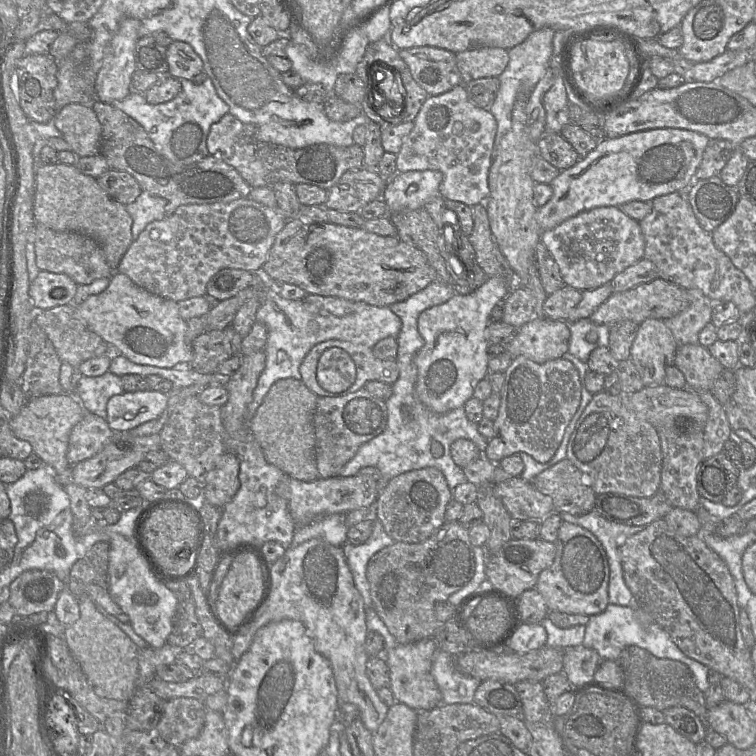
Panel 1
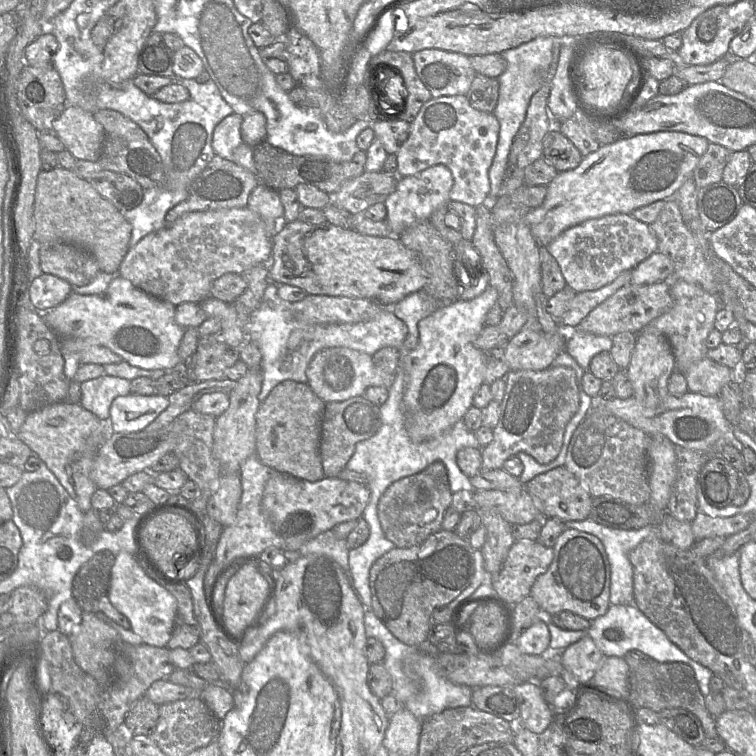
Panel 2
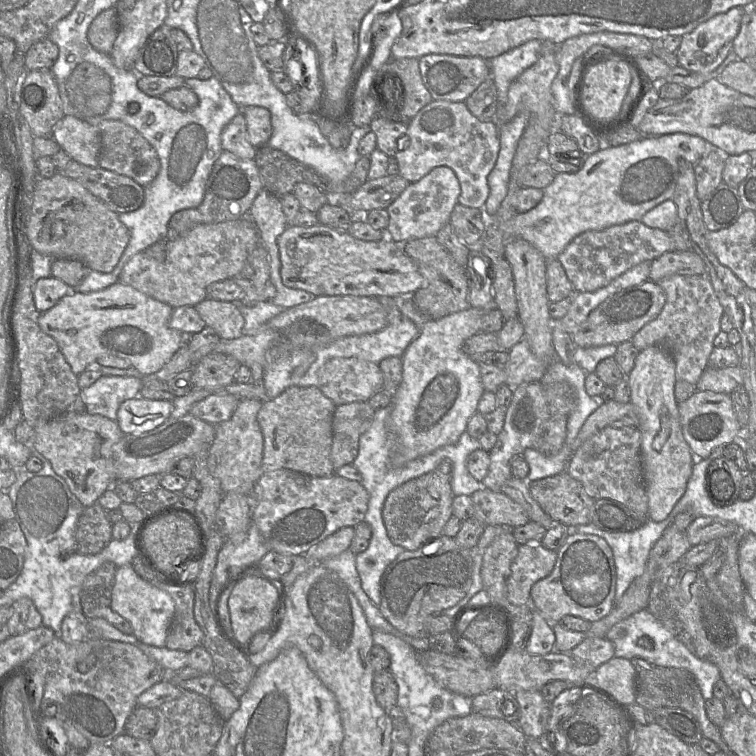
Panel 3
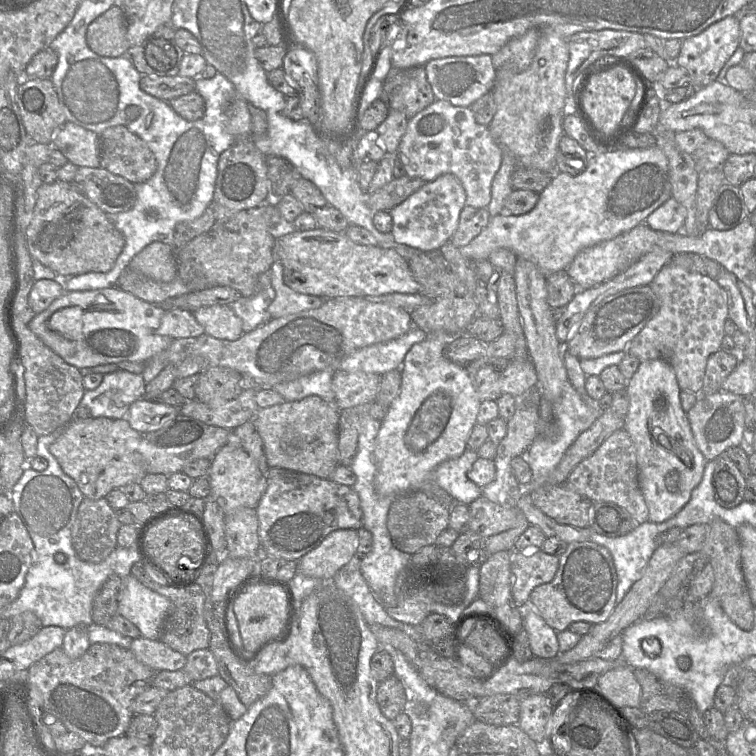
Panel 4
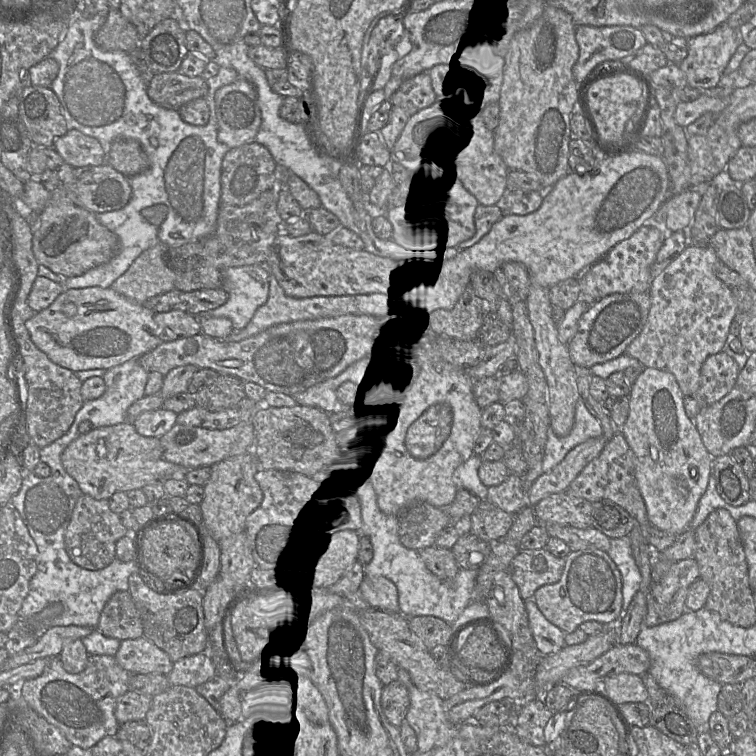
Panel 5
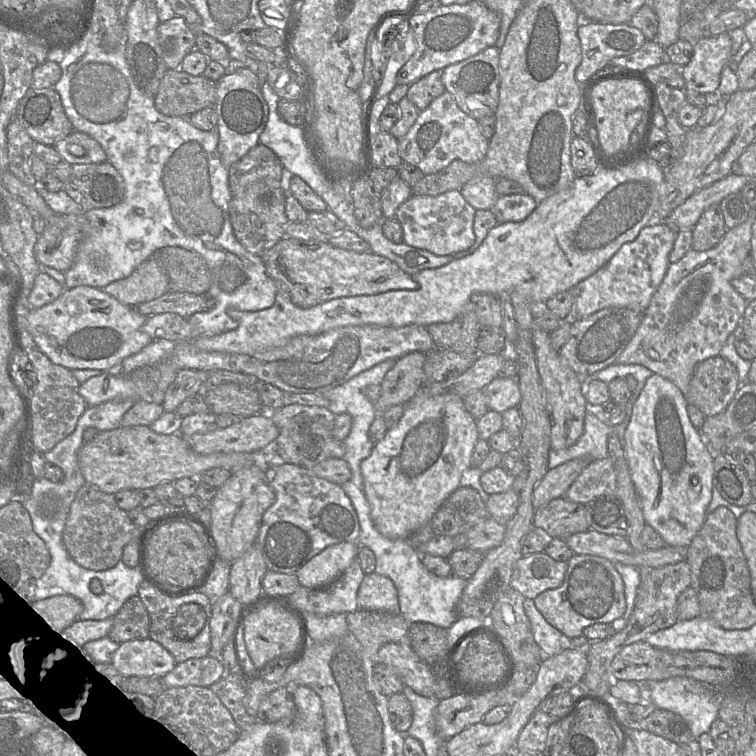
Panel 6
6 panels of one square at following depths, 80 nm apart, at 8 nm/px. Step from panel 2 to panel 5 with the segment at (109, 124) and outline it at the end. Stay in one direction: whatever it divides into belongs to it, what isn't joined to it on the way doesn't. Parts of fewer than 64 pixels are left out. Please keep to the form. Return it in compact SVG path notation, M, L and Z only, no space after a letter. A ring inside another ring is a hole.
M117 138L111 143L107 163L126 177L146 171L150 164L141 144L131 138Z

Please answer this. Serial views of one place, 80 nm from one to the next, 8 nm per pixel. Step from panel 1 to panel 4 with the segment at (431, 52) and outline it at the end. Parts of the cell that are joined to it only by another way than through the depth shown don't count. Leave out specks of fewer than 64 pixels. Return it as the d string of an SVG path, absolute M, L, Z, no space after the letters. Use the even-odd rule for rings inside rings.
M492 55L453 56L433 59L424 65L428 82L437 100L446 100L454 106L470 107L476 100L492 90L496 69Z

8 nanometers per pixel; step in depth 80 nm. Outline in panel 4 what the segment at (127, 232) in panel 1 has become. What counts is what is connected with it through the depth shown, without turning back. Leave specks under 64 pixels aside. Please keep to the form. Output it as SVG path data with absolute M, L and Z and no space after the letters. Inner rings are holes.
M56 180L55 182L50 184L42 183L38 187L36 191L36 203L33 210L33 216L30 224L25 230L25 238L29 253L31 254L32 258L38 260L61 277L71 277L87 272L107 272L114 266L118 256L122 252L125 245L124 236L110 221L108 215L97 205L91 202L87 197L85 197L72 183L64 182L61 180Z

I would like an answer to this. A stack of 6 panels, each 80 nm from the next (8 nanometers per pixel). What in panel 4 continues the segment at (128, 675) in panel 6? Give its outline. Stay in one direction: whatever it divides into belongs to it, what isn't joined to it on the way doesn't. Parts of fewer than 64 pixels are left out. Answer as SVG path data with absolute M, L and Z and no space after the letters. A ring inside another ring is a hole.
M141 636L132 640L129 649L139 662L156 672L183 670L186 664L186 656L160 640L150 640Z

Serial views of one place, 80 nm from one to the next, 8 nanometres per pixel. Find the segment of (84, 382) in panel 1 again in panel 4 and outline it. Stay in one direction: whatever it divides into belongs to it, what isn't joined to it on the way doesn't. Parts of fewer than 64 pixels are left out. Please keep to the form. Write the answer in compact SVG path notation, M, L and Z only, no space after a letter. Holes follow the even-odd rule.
M119 369L103 375L100 385L85 391L79 407L88 409L91 418L126 419L130 405L145 395L141 374Z

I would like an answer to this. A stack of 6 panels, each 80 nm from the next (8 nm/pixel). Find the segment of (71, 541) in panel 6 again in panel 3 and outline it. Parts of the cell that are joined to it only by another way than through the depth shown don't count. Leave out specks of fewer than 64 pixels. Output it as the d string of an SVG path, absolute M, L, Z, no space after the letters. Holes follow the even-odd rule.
M97 502L85 507L75 531L77 551L82 555L99 554L113 539L112 523L106 517L106 510Z

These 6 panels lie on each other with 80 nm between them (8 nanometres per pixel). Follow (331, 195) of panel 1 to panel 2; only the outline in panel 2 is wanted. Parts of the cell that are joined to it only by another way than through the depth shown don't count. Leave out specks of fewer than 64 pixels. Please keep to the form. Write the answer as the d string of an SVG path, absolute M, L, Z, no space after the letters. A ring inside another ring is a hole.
M364 171L357 177L343 182L332 196L332 203L355 215L361 215L368 207L384 203L396 189L399 177L383 171Z

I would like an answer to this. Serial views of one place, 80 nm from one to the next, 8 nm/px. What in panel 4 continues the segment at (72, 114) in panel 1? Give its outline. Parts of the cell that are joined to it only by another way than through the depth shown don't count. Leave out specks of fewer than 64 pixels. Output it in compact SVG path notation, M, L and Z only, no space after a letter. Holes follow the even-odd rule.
M67 121L54 135L51 146L77 167L100 167L100 136L77 124Z

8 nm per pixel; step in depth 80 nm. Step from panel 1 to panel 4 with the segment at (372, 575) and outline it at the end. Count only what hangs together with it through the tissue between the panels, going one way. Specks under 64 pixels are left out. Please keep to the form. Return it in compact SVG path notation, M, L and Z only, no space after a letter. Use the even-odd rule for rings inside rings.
M437 544L423 547L411 555L408 564L397 575L394 586L396 604L386 607L388 616L404 624L417 626L430 614L431 604L460 603L467 591L466 573L467 567L457 560L451 547Z

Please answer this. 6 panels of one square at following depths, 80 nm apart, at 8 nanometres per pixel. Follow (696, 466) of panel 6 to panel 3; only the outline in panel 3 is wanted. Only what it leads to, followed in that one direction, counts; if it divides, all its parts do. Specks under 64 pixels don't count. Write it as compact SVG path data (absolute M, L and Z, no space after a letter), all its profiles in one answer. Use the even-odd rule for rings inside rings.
M650 346L639 351L631 372L627 375L631 389L630 403L639 418L641 458L644 485L648 497L648 518L662 522L684 495L691 477L694 454L684 439L678 402L674 395L675 362L661 346Z

